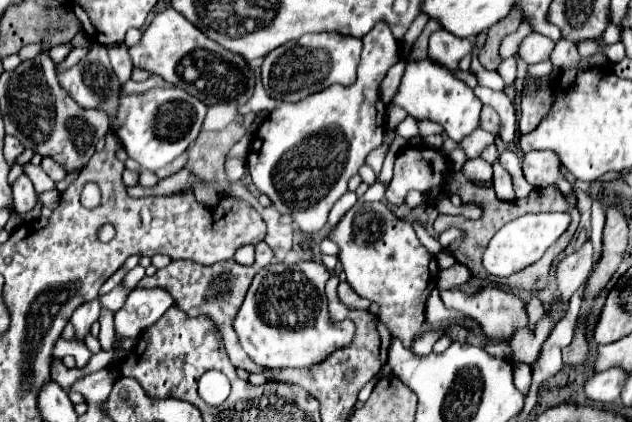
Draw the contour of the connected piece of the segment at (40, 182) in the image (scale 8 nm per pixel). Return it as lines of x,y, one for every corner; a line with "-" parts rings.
27,162
27,164
23,164
23,172
31,178
31,182
35,184
35,191
37,196
43,194
43,192
47,192
47,190
53,190
55,188
55,184
49,180
49,176
43,170
41,170
41,166
33,166
31,162

